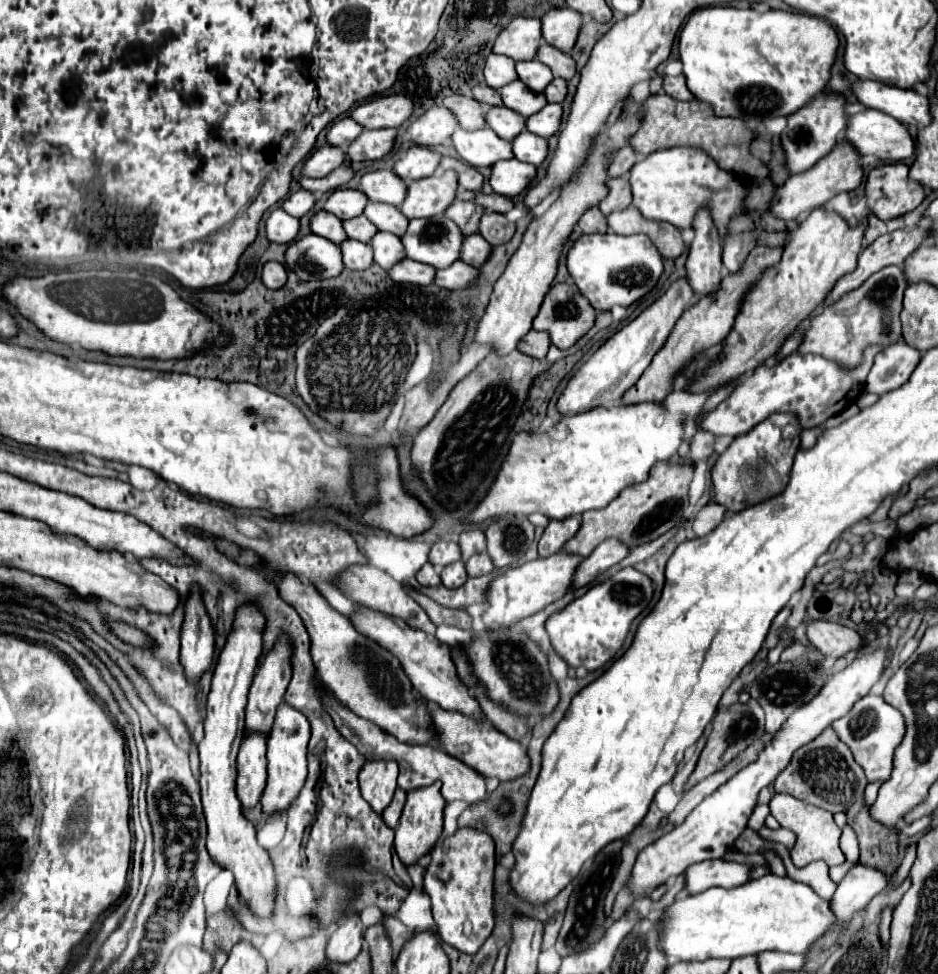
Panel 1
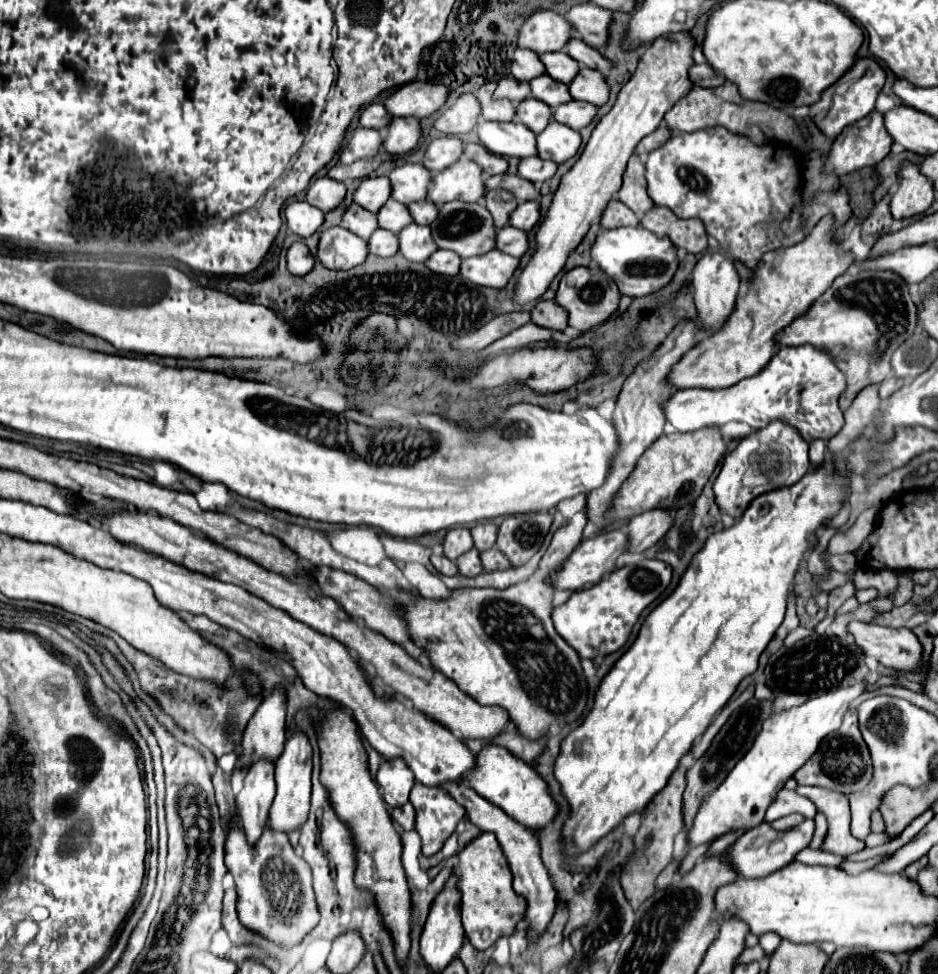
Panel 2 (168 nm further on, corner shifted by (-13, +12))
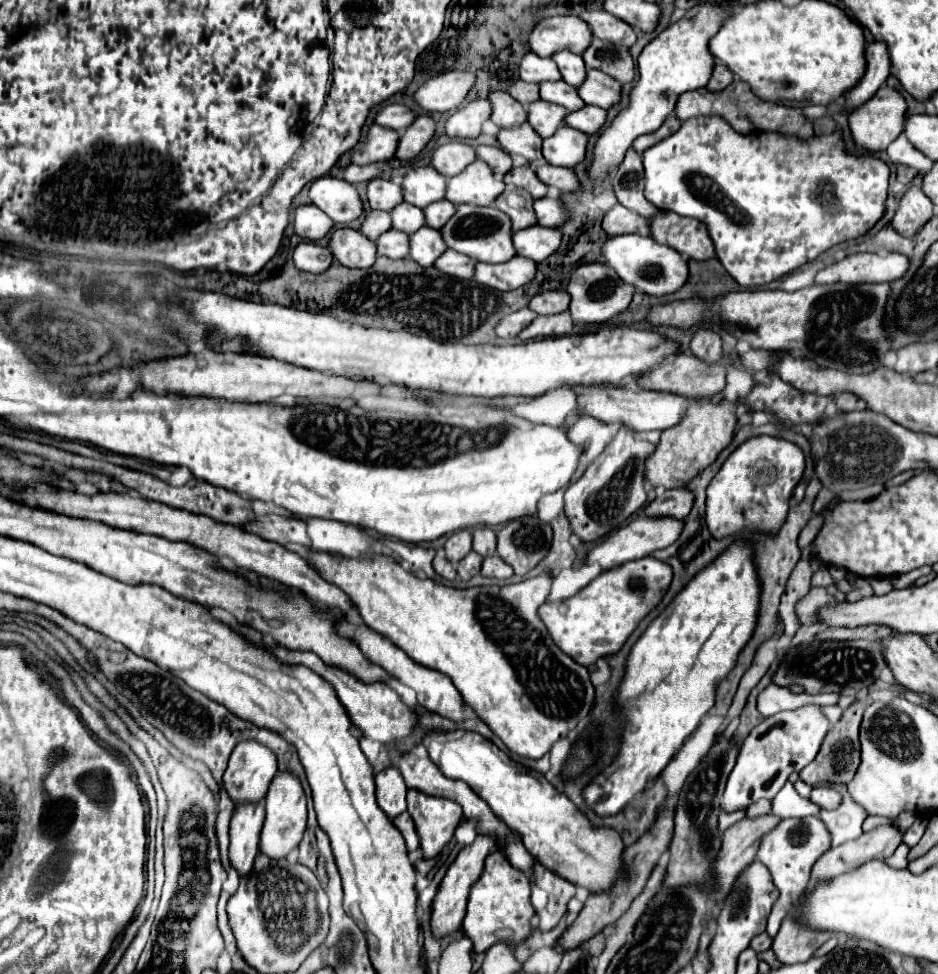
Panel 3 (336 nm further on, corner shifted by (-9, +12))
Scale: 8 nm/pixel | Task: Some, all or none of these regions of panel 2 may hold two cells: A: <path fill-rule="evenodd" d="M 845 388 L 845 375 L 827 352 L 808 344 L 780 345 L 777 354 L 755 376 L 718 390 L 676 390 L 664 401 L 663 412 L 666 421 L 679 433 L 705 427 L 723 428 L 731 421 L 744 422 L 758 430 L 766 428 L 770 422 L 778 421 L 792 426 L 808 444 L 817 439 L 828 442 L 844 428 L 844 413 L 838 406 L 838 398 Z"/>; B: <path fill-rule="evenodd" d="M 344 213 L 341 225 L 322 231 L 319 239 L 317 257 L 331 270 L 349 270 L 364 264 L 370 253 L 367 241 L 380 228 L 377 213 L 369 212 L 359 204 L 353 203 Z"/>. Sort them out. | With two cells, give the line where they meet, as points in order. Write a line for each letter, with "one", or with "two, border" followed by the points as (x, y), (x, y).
A: one
B: two, border (340, 226), (346, 227), (366, 241)

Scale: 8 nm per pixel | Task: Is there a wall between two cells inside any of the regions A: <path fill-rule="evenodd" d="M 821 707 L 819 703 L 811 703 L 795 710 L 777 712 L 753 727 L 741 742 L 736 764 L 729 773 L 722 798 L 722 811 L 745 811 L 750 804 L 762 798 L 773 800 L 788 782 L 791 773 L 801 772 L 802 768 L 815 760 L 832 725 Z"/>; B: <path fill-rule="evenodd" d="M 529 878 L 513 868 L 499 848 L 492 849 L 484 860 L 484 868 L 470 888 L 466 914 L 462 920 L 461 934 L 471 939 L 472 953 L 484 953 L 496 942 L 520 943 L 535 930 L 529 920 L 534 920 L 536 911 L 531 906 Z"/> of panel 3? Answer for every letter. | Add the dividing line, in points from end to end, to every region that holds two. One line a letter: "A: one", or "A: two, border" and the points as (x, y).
A: one
B: one

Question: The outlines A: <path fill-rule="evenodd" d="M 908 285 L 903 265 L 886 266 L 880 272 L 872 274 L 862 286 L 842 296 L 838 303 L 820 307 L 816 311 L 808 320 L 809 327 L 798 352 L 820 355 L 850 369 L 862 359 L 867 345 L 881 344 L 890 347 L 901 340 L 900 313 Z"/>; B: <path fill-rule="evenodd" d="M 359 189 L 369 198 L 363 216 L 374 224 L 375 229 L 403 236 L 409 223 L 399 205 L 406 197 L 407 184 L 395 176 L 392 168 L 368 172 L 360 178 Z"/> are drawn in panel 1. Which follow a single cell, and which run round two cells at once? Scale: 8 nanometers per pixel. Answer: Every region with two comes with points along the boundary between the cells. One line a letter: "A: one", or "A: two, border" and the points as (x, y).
A: one
B: two, border (369, 200), (384, 201), (398, 207)

